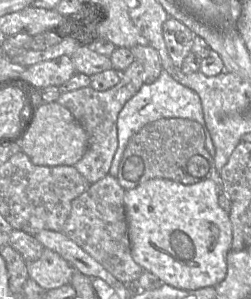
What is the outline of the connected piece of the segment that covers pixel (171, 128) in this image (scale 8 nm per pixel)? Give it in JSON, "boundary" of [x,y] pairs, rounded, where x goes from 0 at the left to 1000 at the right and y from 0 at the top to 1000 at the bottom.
{"boundary":[[[661,391],[582,415],[506,475],[466,585],[478,619],[510,635],[614,595],[665,595],[725,615],[845,599],[876,649],[884,595],[865,579],[853,528],[821,495],[817,462],[809,425],[745,395]]]}

